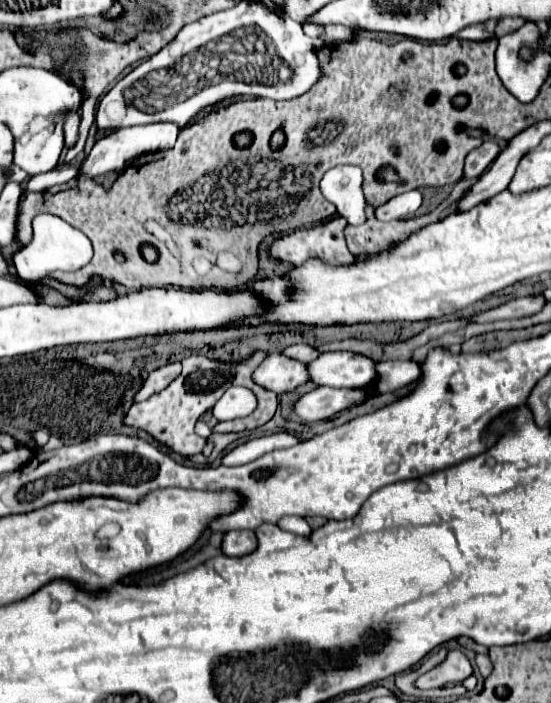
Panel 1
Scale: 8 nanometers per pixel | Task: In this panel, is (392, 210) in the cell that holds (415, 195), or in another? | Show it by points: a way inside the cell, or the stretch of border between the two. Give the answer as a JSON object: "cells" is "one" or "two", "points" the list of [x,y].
{"cells":"one","points":[[403,204]]}

